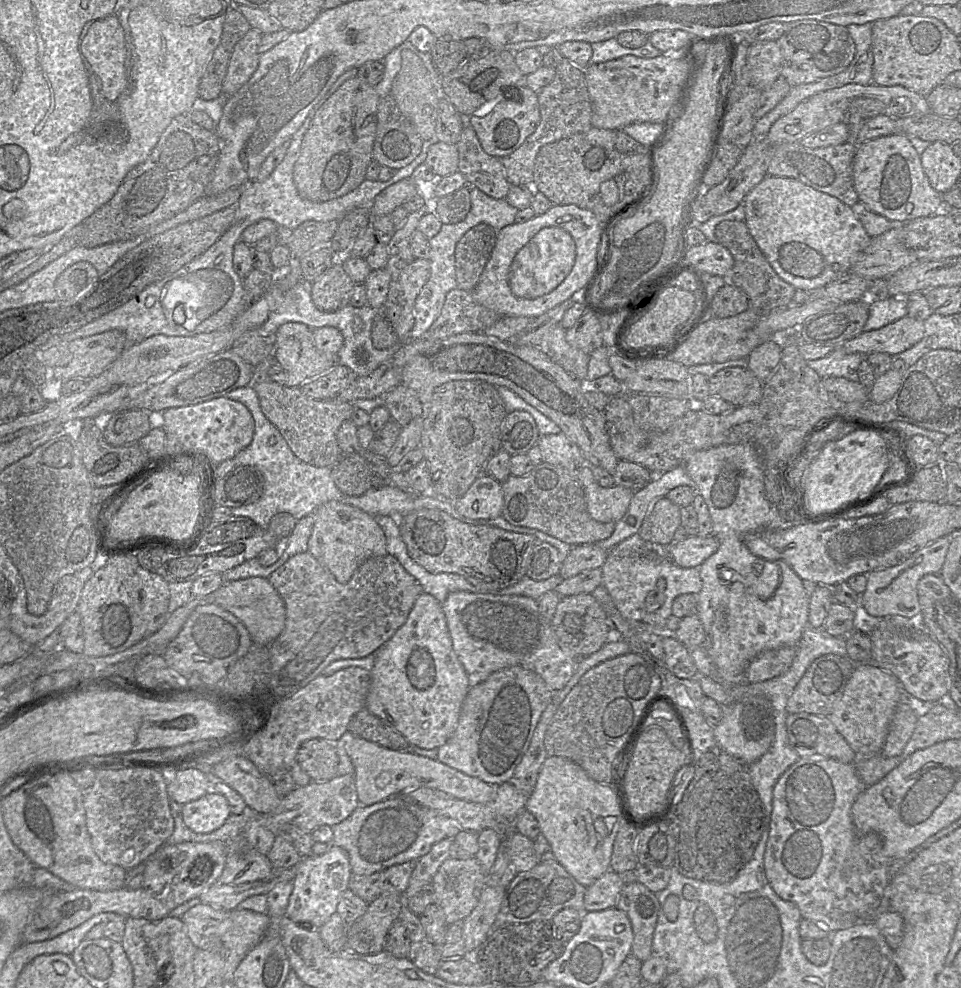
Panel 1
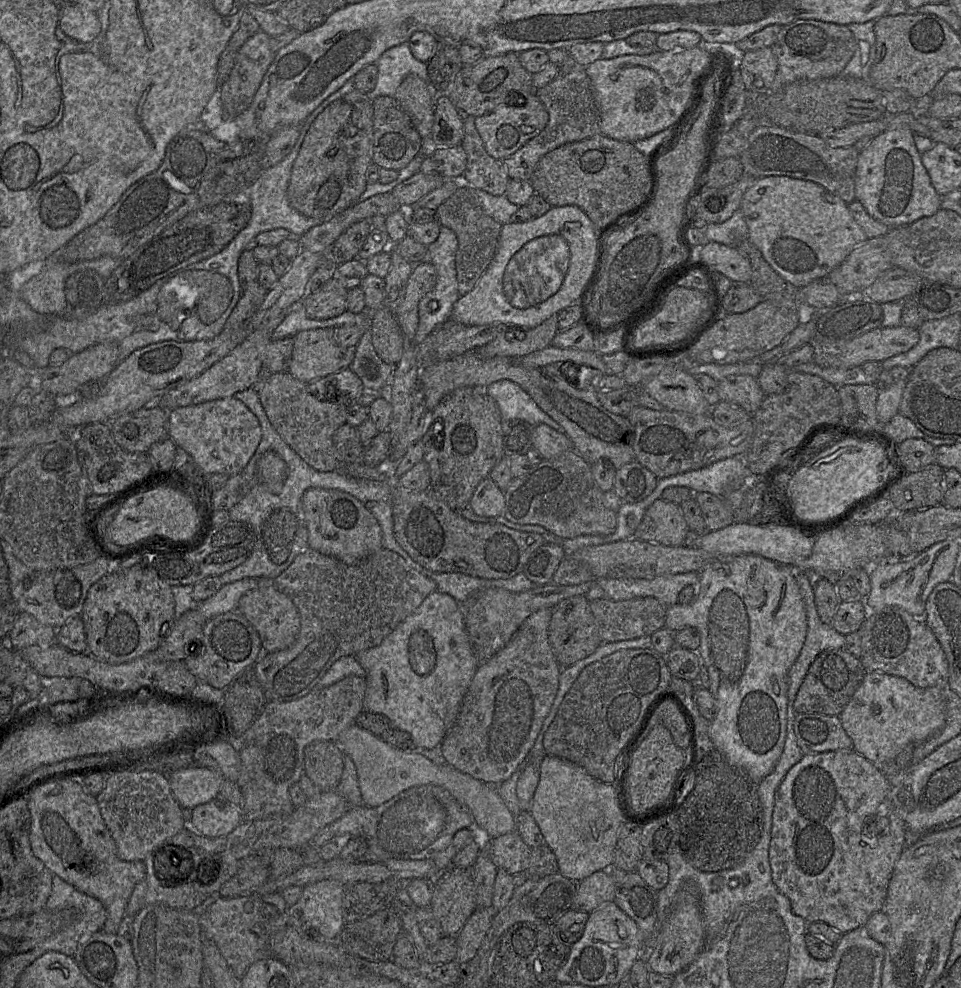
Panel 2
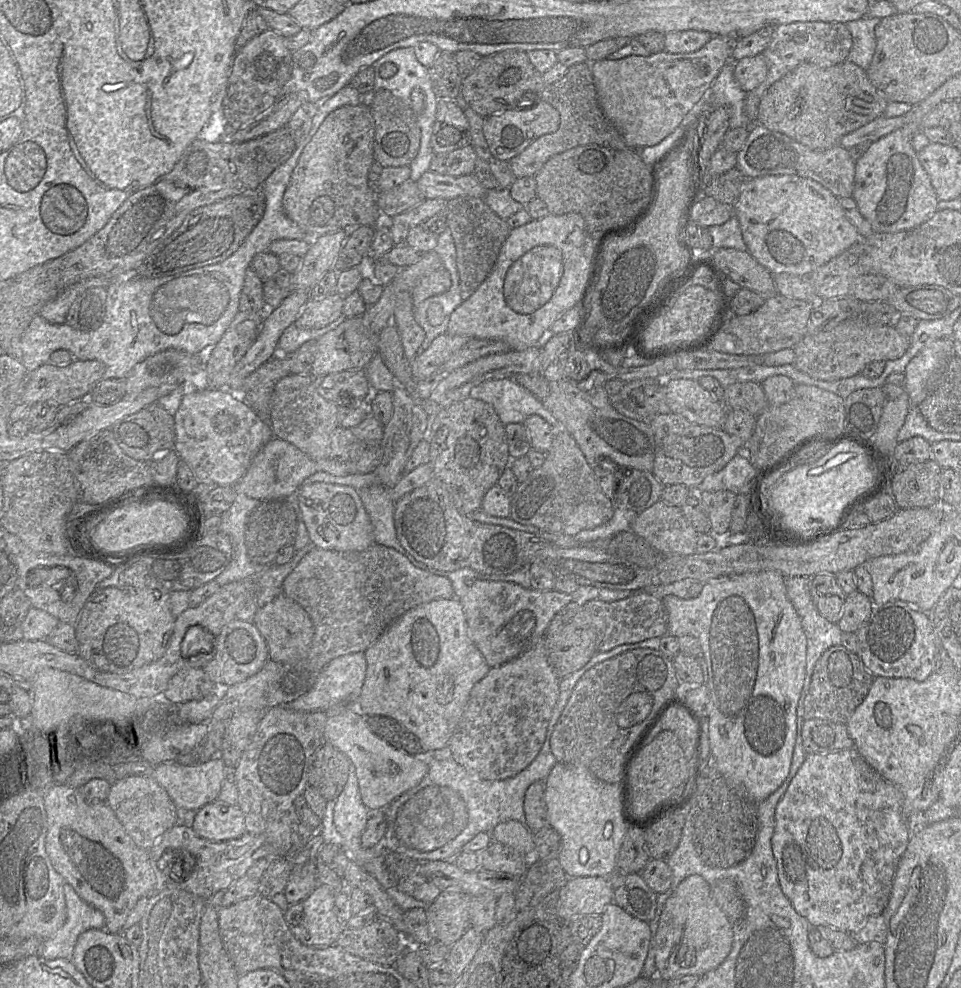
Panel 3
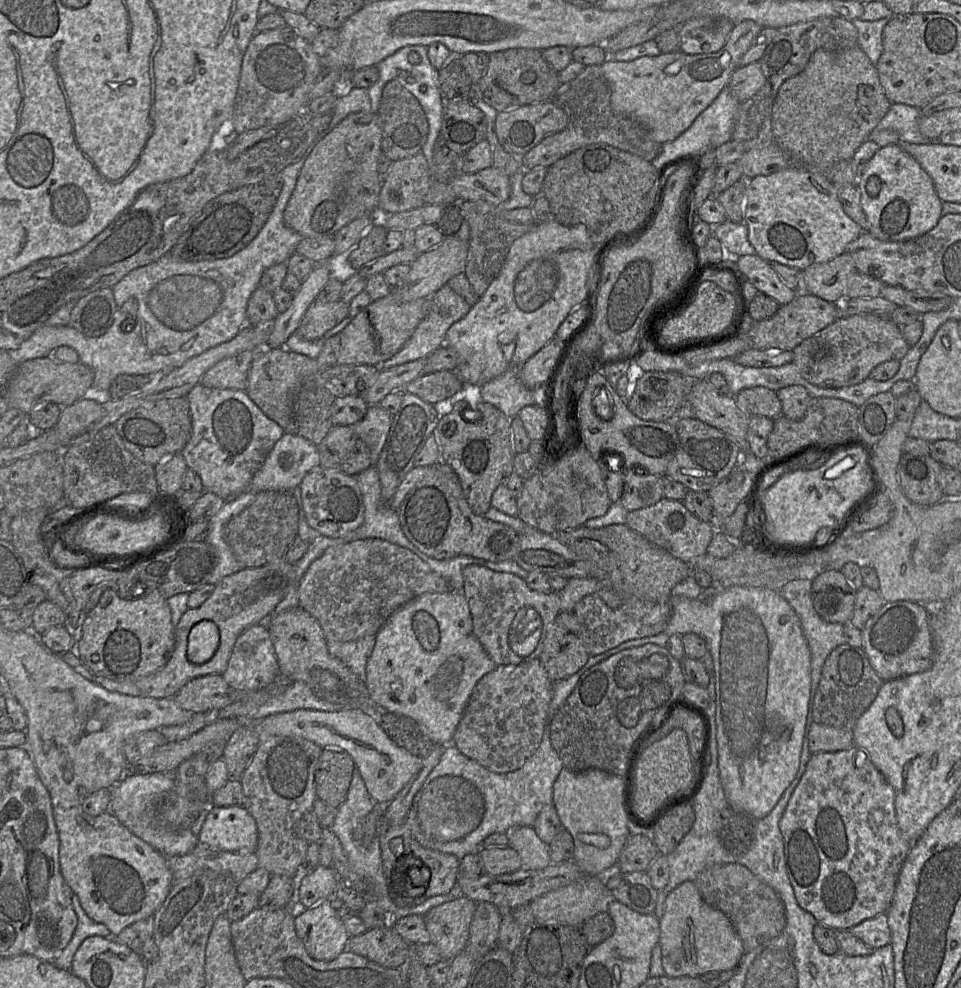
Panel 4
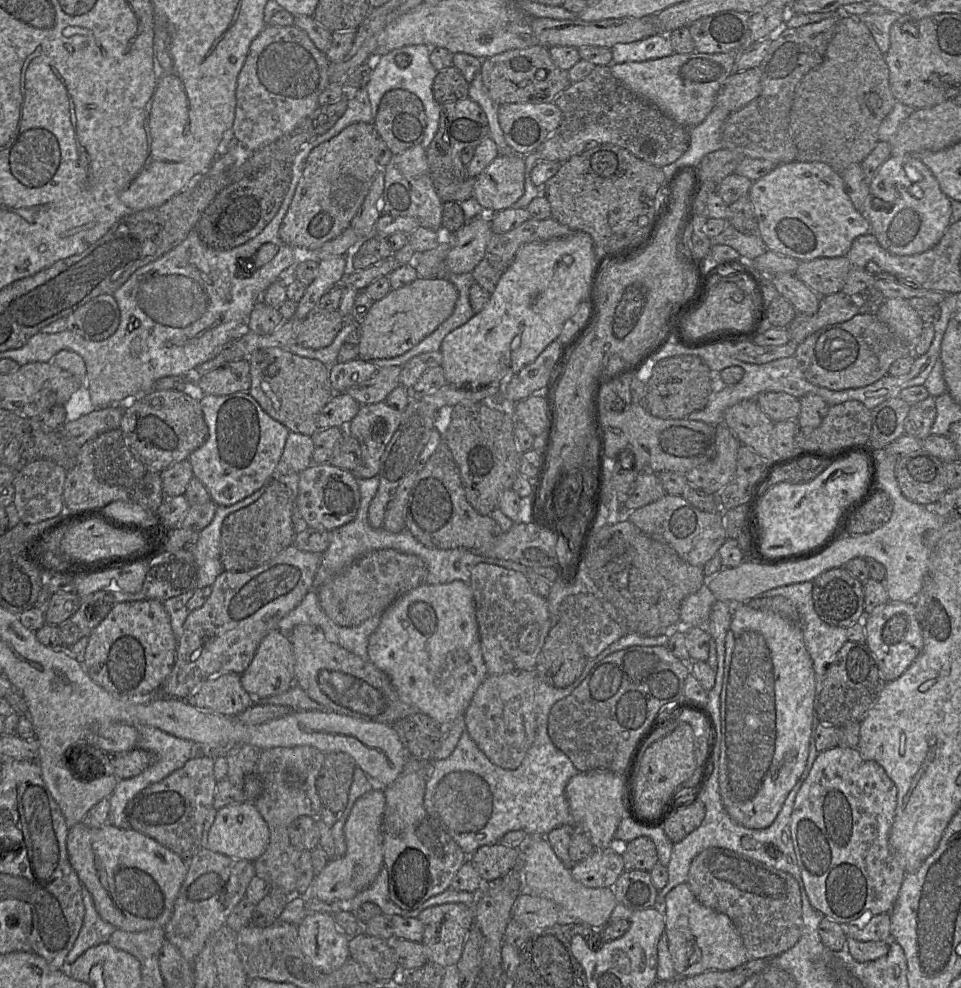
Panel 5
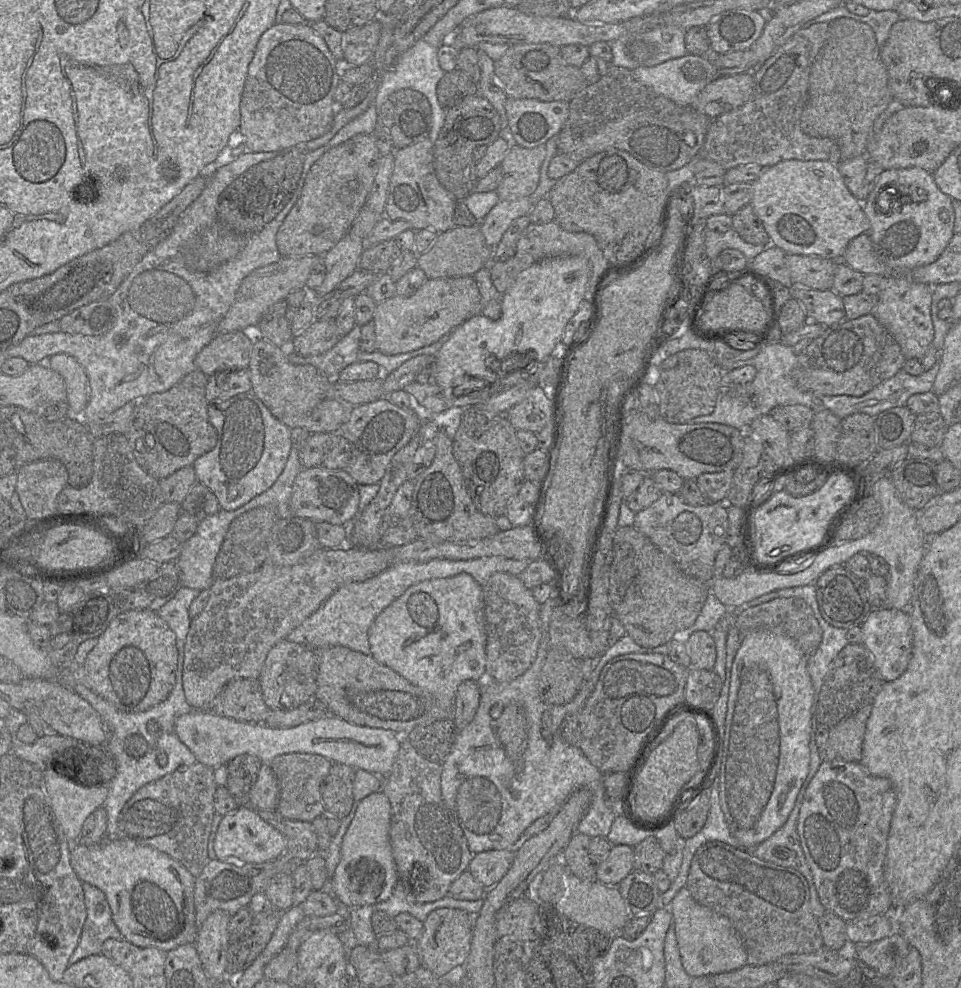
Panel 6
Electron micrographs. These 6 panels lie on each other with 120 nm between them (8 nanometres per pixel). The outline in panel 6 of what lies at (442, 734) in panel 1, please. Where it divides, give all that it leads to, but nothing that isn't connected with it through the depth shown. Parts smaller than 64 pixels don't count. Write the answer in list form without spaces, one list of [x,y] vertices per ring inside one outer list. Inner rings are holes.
[[[461,573],[411,586],[376,618],[369,630],[369,644],[376,661],[432,694],[441,707],[453,708],[462,682],[488,681],[481,585],[471,575]]]

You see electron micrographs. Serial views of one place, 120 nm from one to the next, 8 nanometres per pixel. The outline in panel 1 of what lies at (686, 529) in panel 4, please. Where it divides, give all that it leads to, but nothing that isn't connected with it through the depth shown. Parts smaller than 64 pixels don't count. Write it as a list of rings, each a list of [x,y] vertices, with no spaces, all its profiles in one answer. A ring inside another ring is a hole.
[[[662,497],[647,513],[638,534],[642,539],[653,544],[670,546],[680,525],[680,507],[668,498]]]

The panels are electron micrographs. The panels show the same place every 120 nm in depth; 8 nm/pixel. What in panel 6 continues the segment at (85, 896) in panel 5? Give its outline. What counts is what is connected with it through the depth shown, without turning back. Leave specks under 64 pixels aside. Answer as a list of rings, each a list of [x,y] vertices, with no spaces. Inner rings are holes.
[[[82,882],[82,889],[86,907],[86,920],[79,942],[69,958],[68,966],[88,956],[100,954],[102,945],[108,939],[123,939],[112,920],[105,894],[86,882]]]

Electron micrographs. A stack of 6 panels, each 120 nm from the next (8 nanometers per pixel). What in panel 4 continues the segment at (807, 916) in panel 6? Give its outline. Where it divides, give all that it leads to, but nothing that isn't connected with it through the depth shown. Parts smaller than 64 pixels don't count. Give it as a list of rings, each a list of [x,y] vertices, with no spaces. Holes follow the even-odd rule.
[[[737,863],[716,864],[704,869],[694,880],[704,901],[722,911],[739,935],[744,952],[779,936],[786,925],[785,906],[777,892],[747,867]]]

